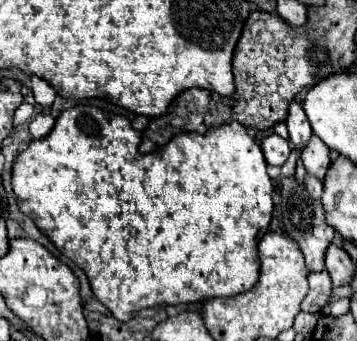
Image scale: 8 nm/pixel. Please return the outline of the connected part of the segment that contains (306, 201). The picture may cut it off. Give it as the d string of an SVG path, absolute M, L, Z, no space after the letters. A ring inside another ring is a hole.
M287 176L281 180L279 188L279 202L281 202L281 212L283 212L283 230L295 238L295 242L301 246L301 252L305 256L307 268L311 272L319 272L325 268L325 252L333 240L335 230L325 222L323 214L323 204L319 200L313 200L305 188L303 182L299 182L295 176Z

